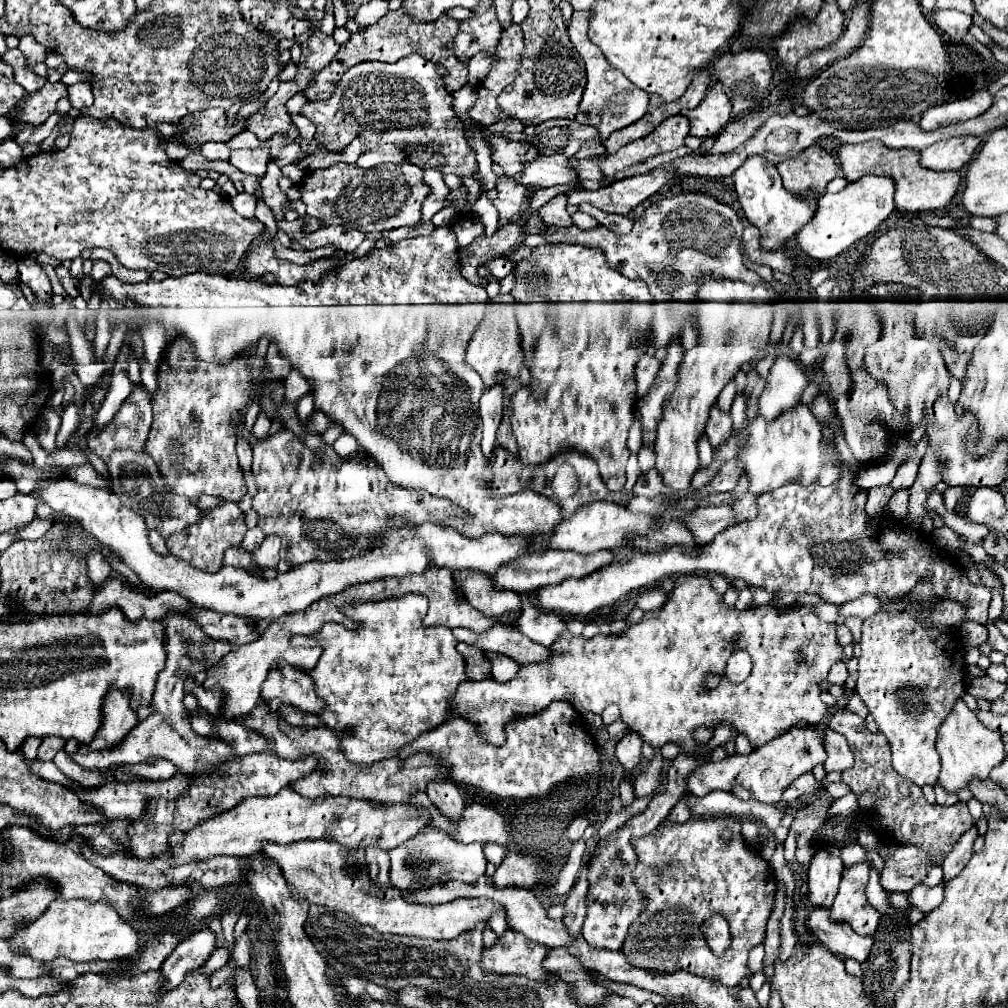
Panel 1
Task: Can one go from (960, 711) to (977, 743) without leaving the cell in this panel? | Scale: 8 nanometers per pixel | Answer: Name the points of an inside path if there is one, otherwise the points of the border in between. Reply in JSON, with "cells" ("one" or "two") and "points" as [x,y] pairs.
{"cells":"one","points":[[970,744]]}

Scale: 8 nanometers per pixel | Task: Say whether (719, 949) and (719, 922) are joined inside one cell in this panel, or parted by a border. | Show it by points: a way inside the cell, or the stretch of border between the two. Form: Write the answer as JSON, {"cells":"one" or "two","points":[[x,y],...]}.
{"cells":"one","points":[[725,937]]}

